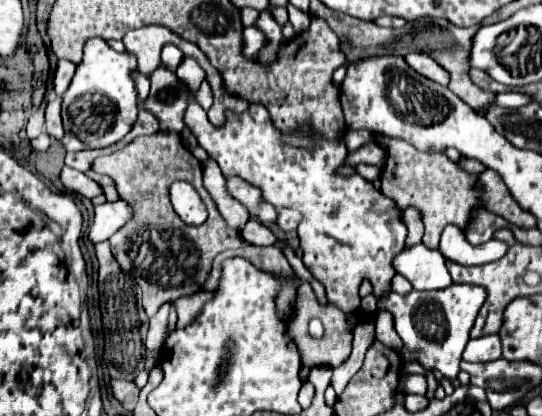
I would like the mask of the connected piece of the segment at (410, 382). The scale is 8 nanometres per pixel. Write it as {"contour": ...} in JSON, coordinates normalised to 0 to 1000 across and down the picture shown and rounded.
{"contour":[[[747,901],[747,930],[751,930],[751,945],[784,950],[788,945],[788,911],[780,901]]]}

